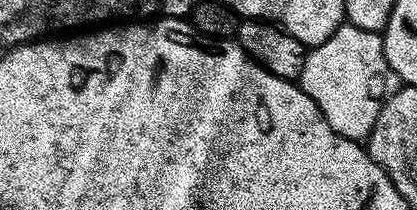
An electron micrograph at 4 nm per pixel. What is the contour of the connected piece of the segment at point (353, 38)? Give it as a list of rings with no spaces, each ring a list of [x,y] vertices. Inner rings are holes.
[[[350,24],[339,26],[329,40],[308,49],[297,84],[321,108],[321,116],[325,116],[333,132],[358,143],[370,138],[381,108],[401,85],[397,72],[385,60],[382,33]]]

